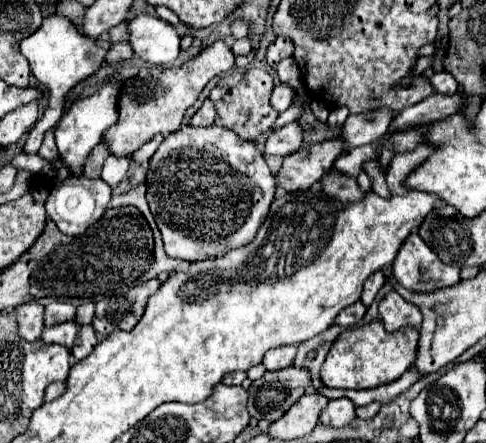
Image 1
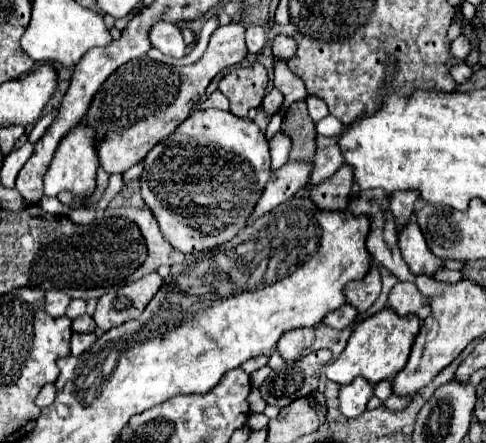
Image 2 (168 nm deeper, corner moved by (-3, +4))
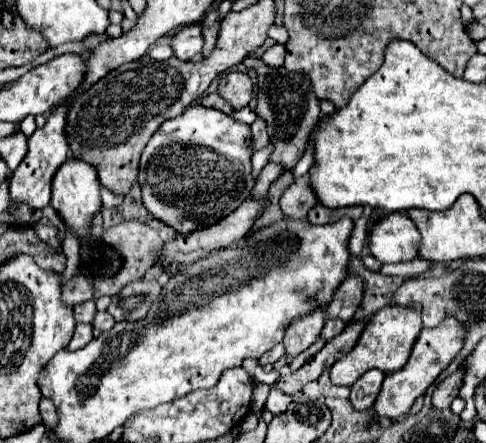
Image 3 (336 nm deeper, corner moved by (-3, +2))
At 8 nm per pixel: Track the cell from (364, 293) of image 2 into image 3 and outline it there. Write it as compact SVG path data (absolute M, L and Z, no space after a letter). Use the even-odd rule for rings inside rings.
M348 276L336 288L332 302L326 306L326 314L330 318L340 318L344 322L350 322L360 302L362 302L362 280L358 276Z

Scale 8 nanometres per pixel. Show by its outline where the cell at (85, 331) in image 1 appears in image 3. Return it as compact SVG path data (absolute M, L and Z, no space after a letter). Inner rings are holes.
M76 324L76 330L74 330L74 336L72 336L72 340L70 340L68 350L84 348L92 338L94 338L94 336L92 336L92 326L90 326L90 324Z

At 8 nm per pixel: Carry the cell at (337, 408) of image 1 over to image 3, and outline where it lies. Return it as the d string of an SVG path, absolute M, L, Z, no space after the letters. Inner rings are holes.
M372 368L354 382L354 386L350 388L350 402L352 406L356 406L356 410L366 410L374 404L384 376L386 374L382 370Z

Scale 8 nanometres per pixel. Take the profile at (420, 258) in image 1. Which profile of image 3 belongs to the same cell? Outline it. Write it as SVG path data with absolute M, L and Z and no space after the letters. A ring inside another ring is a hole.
M402 212L384 214L368 230L370 252L382 264L396 264L416 258L418 244L420 232L414 228L414 222Z

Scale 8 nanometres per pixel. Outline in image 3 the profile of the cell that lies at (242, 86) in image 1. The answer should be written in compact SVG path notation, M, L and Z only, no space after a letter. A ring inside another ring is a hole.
M226 72L220 78L218 90L216 90L226 102L232 104L234 110L248 106L252 98L252 80L244 72Z

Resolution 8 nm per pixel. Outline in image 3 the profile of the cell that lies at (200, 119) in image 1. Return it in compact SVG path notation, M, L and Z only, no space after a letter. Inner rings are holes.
M212 92L212 94L206 94L204 98L202 98L202 102L200 102L202 106L206 106L206 108L216 108L216 110L220 110L220 112L224 112L224 114L232 114L232 106L228 106L228 102L224 102L216 92Z

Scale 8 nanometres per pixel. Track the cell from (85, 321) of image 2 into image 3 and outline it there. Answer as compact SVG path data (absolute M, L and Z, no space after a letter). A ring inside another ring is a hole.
M98 312L96 314L96 318L94 318L94 322L92 322L92 328L96 330L96 332L106 332L106 330L110 330L112 326L114 326L114 318L108 314L108 312Z

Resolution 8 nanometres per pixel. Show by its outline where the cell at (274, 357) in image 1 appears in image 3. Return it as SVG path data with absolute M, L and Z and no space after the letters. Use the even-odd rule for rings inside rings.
M316 308L306 316L294 318L294 322L288 326L284 334L284 346L286 346L288 356L296 356L304 352L308 346L312 346L316 338L320 336L324 320L326 320L324 308Z

